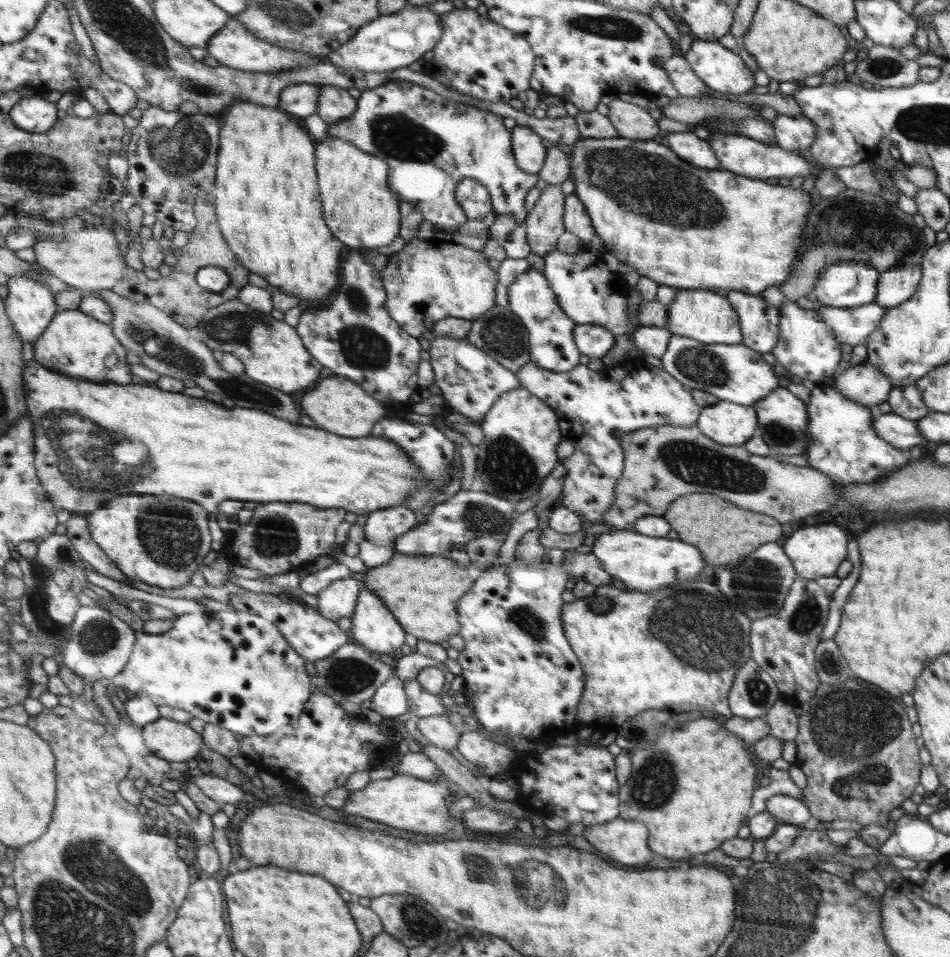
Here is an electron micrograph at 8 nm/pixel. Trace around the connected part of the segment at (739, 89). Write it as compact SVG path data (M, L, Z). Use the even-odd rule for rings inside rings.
M696 38L684 58L694 73L718 92L748 94L756 86L752 70L740 60L738 51L730 52L718 41L706 42Z

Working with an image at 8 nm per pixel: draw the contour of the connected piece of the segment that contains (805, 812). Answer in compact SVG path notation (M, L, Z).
M784 794L771 796L762 809L774 815L780 823L809 826L813 822L813 816L806 803L792 796Z

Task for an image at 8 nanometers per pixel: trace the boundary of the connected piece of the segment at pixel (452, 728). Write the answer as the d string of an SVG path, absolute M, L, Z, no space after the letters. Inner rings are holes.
M455 705L447 708L448 714L442 713L424 718L416 718L414 720L415 726L428 742L450 752L453 748L456 748L460 736L464 733L460 727L450 723L450 718L454 712L458 711L458 708Z

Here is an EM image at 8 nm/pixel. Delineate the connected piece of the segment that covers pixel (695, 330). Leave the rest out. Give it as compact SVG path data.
M702 289L680 290L668 312L666 329L672 335L682 335L698 339L700 342L710 344L733 345L743 342L738 326L738 316L732 310L732 303L724 300L720 294Z

